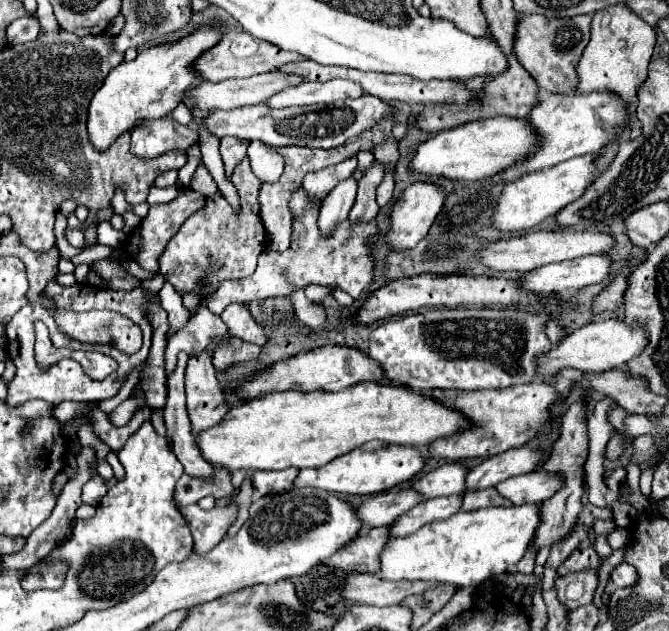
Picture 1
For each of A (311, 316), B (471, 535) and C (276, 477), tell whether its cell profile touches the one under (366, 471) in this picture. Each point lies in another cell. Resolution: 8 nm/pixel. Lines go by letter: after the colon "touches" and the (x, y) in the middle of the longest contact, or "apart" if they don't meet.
A: apart
B: apart
C: touches (295, 478)

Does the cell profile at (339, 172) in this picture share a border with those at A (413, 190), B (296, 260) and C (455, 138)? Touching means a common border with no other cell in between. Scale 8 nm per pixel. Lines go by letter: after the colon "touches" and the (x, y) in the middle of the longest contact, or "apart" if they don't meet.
A: apart
B: touches (309, 196)
C: apart

